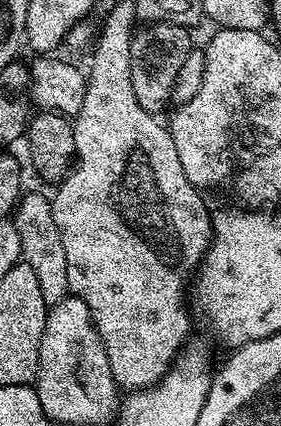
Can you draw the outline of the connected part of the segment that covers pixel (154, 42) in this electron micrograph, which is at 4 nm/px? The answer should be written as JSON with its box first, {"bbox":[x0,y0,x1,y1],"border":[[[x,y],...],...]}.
{"bbox":[130,23,194,116],"border":[[[150,23],[141,26],[133,34],[130,49],[130,85],[134,85],[134,97],[146,113],[159,116],[167,103],[173,102],[172,90],[178,81],[178,69],[190,57],[194,49],[193,32],[182,25],[173,23]]]}

